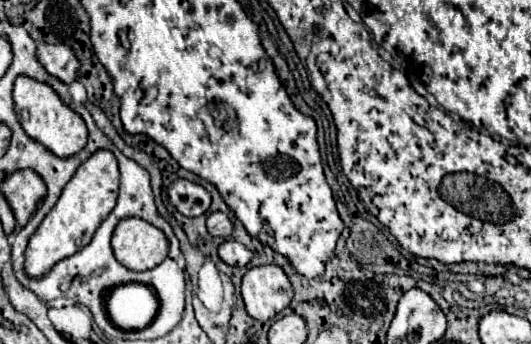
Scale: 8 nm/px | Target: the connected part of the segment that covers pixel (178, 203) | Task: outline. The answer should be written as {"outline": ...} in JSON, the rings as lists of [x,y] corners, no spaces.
{"outline":[[[176,180],[166,190],[170,204],[184,216],[202,216],[210,206],[210,194],[190,180]]]}

